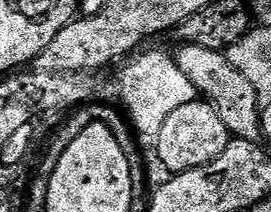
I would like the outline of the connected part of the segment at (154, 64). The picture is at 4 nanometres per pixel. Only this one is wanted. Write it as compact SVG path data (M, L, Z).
M147 52L144 56L138 56L136 55L130 61L132 64L124 70L123 77L119 80L119 92L123 95L123 104L127 107L126 115L132 129L140 137L155 138L158 137L161 126L165 126L169 114L174 114L180 106L196 99L197 93L193 82L189 82L185 74L181 74L170 55L166 56L163 52Z

